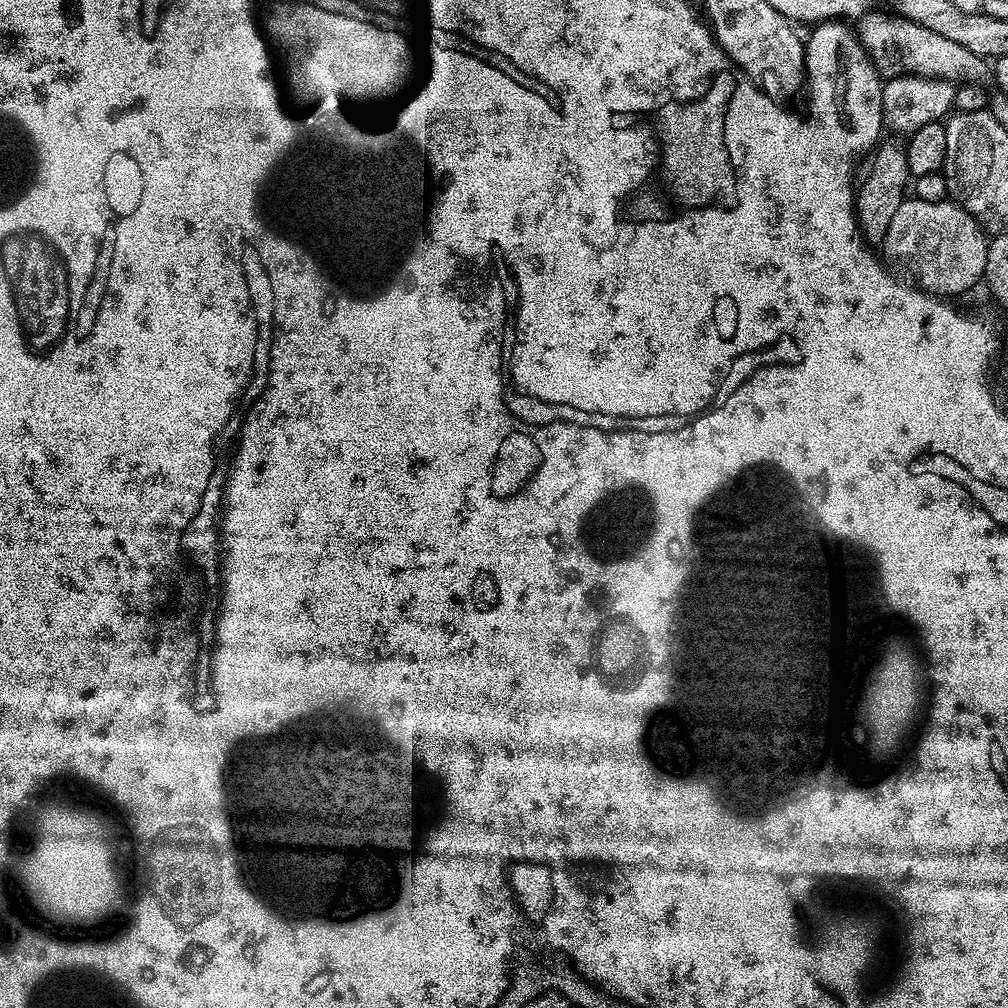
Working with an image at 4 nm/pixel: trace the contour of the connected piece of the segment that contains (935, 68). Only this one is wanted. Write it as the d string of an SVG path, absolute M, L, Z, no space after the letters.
M873 10L859 17L858 35L860 43L868 52L881 77L893 76L932 76L935 80L951 80L953 82L980 82L990 72L990 64L985 57L976 56L966 46L958 46L950 38L942 38L942 34L934 34L926 26L908 20L899 14Z

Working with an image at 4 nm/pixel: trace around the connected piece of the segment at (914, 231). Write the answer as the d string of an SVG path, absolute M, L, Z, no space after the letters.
M905 198L895 211L894 218L890 221L890 228L886 230L882 250L885 252L883 255L901 273L904 271L903 275L910 278L911 283L917 288L923 288L925 292L931 292L932 295L941 298L953 298L952 296L960 296L963 292L970 291L976 283L979 285L983 281L988 241L989 237L985 229L980 227L979 222L962 205L951 199L926 202L915 198Z

